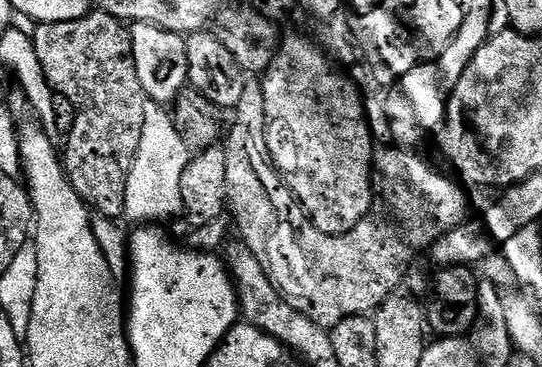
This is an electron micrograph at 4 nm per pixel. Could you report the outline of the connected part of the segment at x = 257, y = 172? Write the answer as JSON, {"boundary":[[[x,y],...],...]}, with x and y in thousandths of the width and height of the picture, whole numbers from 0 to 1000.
{"boundary":[[[454,223],[448,264],[441,264],[432,313],[437,316],[430,324],[430,351],[424,368],[421,360],[411,390],[423,474],[421,583],[430,583],[430,597],[437,605],[443,659],[463,678],[465,698],[493,744],[518,812],[530,831],[537,831],[537,842],[559,853],[559,864],[566,864],[581,886],[613,896],[640,864],[694,850],[703,823],[738,785],[732,779],[738,777],[747,736],[760,722],[762,703],[775,684],[777,692],[790,687],[799,662],[810,657],[810,646],[852,616],[867,594],[865,542],[856,520],[860,512],[849,496],[834,499],[825,480],[799,466],[788,436],[768,422],[768,409],[723,395],[725,401],[710,401],[705,411],[701,403],[692,422],[692,466],[699,488],[703,477],[703,501],[694,501],[686,575],[638,640],[589,635],[550,561],[544,534],[533,529],[531,510],[498,436],[491,384],[491,278],[480,223]]]}

